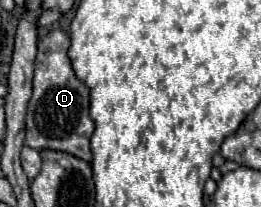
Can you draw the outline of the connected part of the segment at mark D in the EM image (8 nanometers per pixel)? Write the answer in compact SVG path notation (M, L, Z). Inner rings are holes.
M54 30L38 42L38 56L34 68L34 92L26 116L26 144L34 150L62 150L86 162L92 160L90 138L94 122L88 114L88 88L80 82L68 60L68 34Z

